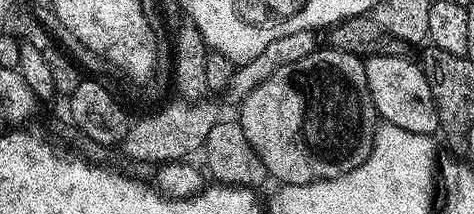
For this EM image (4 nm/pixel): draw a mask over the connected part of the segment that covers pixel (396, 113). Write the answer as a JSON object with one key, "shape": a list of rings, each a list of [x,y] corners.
{"shape":[[[407,55],[403,56],[369,56],[364,60],[366,70],[366,82],[370,90],[370,98],[376,107],[377,117],[383,123],[393,124],[402,130],[408,130],[410,134],[432,136],[440,127],[438,110],[434,106],[434,94],[430,94],[430,82],[426,82],[426,74],[420,69],[415,59],[408,60]]]}

